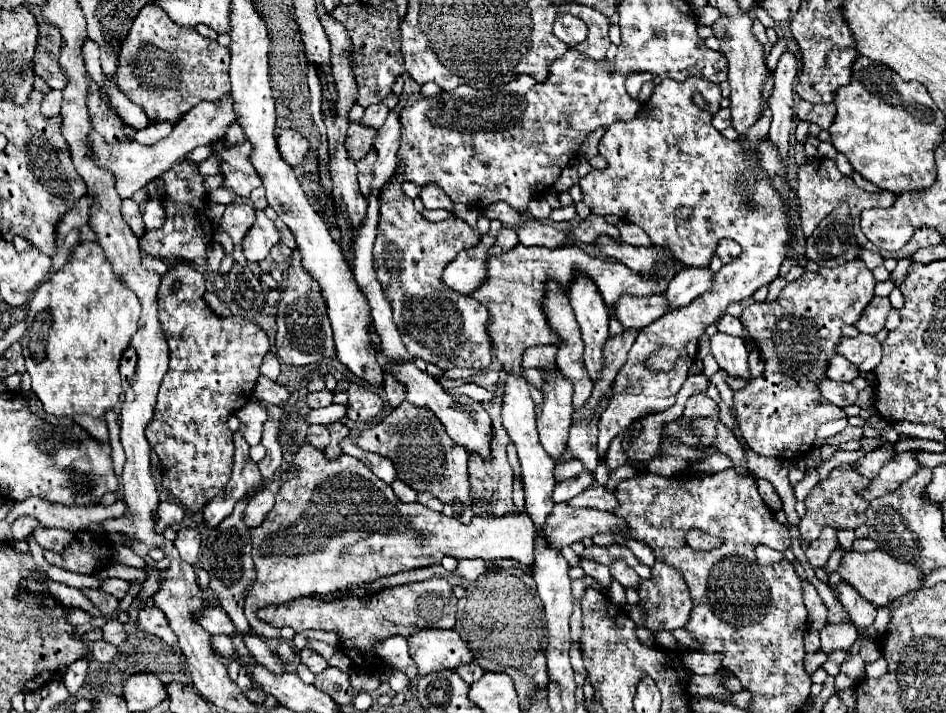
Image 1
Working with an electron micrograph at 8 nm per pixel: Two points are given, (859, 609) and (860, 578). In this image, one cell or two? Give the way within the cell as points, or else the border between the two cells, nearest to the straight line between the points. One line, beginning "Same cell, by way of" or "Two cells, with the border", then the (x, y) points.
Two cells, with the border (843, 581), (854, 586), (855, 590), (863, 598), (866, 598), (877, 607)

